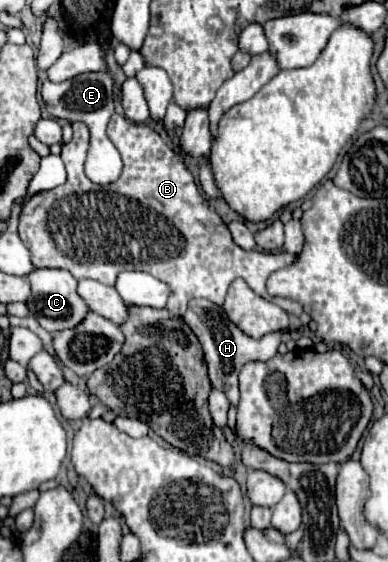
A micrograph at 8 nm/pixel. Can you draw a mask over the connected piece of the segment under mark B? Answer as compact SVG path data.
M114 113L110 117L108 139L116 145L116 149L122 155L124 167L128 169L128 191L100 191L98 185L88 181L88 177L84 175L84 159L86 159L86 151L90 145L90 131L80 121L72 123L72 129L74 129L74 137L72 137L72 141L62 143L62 155L60 155L66 165L66 171L68 171L66 183L52 189L52 191L36 193L24 205L22 215L20 215L18 235L24 241L24 245L28 245L30 253L32 253L32 263L36 267L66 269L78 281L94 279L104 285L114 285L116 273L120 273L124 269L146 271L170 287L170 297L168 297L166 309L174 317L182 317L188 301L194 297L204 297L216 305L222 305L230 283L240 277L260 297L280 305L284 311L288 311L292 315L302 315L304 309L298 301L292 301L286 297L272 297L266 291L266 281L268 281L270 273L292 265L294 255L290 255L286 251L262 253L262 251L240 249L232 241L228 227L214 213L214 209L208 205L208 199L198 191L194 177L184 163L184 157L180 153L172 151L154 129L150 129L144 123L134 123L118 113Z

